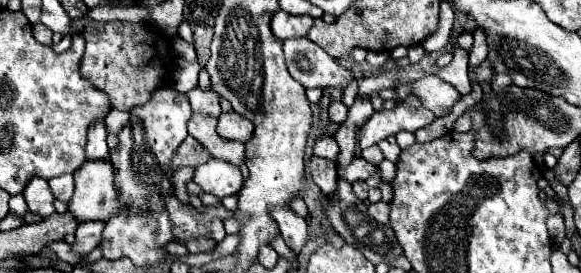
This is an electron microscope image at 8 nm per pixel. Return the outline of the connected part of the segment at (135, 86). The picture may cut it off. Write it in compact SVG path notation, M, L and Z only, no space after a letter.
M89 21L83 37L87 41L81 61L81 73L101 91L107 93L111 107L119 111L131 111L137 105L149 101L153 89L165 87L165 39L163 33L145 23L97 23Z

